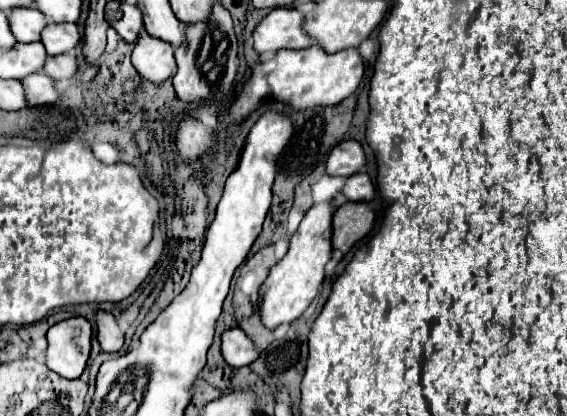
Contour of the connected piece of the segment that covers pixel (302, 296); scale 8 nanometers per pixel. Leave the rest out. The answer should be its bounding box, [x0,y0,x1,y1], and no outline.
[258,201,334,329]

